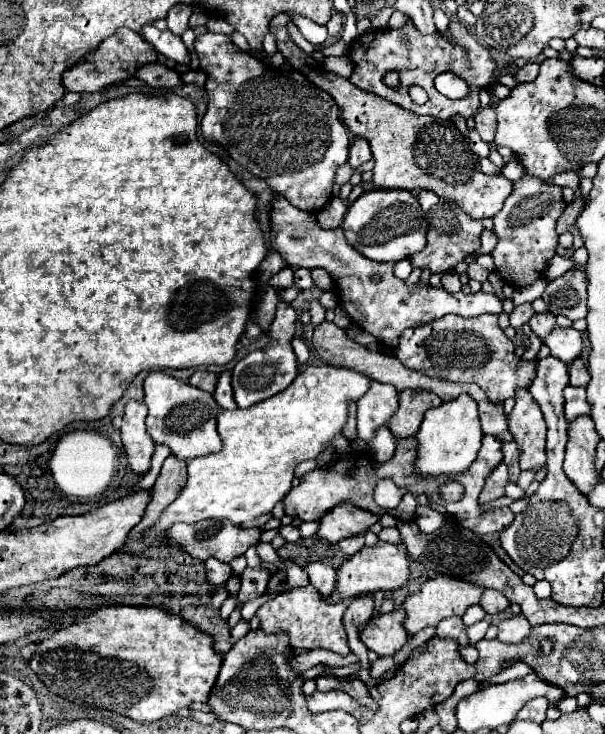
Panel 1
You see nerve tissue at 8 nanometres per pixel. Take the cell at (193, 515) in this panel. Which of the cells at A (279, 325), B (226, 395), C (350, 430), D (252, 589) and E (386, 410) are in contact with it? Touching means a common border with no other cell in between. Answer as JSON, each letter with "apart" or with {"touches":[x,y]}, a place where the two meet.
{"A":{"touches":[271,395]},"B":{"touches":[228,409]},"C":{"touches":[347,417]},"D":"apart","E":{"touches":[363,393]}}

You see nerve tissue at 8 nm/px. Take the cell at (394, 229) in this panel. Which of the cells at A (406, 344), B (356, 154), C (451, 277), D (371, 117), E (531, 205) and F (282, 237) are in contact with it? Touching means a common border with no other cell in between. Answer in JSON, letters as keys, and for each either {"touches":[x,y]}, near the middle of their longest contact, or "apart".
{"A":"apart","B":"apart","C":"apart","D":{"touches":[398,189]},"E":"apart","F":{"touches":[361,253]}}

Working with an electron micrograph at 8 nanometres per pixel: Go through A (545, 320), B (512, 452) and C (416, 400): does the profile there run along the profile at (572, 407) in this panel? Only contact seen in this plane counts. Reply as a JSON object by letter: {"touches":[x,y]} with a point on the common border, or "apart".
{"A":"apart","B":"apart","C":"apart"}

